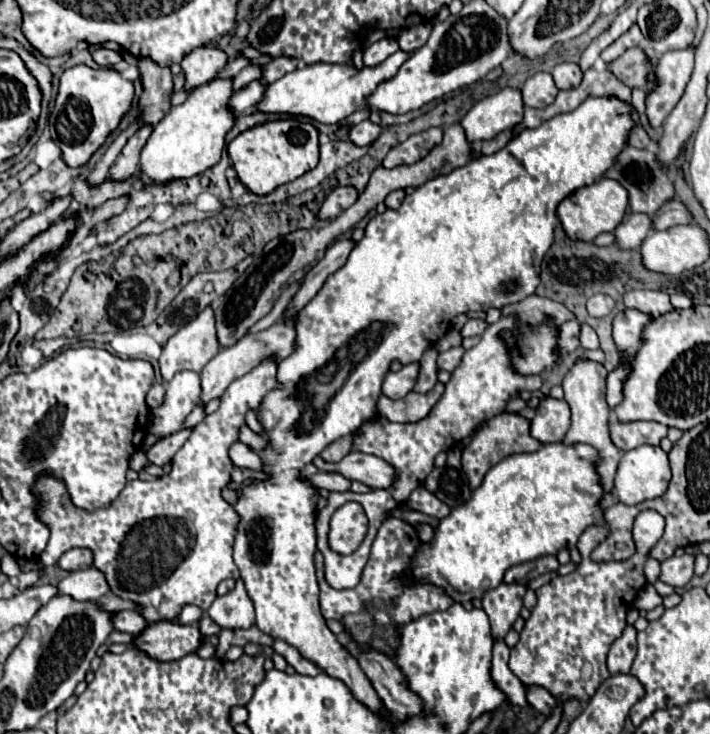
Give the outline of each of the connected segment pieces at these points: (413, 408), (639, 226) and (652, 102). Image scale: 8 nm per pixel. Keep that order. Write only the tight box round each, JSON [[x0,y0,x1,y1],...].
[[377,383,445,423],[613,213,653,249],[647,45,693,129]]

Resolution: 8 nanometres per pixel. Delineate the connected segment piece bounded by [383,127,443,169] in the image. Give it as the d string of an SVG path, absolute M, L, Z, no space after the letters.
M433 127L433 129L427 129L419 135L411 135L405 143L393 147L385 159L383 159L383 167L385 169L393 169L393 167L399 167L399 165L411 165L411 163L417 163L417 159L423 159L435 145L441 143L441 129L439 127Z

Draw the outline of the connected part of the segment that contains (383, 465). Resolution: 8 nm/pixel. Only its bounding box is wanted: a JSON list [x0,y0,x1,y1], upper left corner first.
[313,451,397,489]

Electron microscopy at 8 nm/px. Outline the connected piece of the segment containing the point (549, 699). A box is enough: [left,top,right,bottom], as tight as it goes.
[527,687,557,717]

